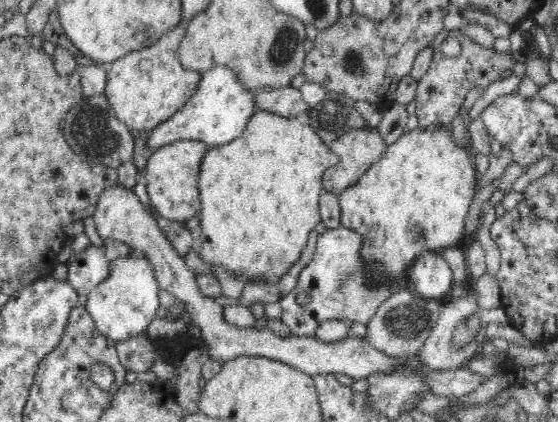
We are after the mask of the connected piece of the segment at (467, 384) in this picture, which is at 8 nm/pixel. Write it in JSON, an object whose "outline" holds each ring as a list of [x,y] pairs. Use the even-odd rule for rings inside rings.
{"outline":[[[118,184],[105,188],[97,200],[97,206],[95,206],[92,217],[95,228],[102,240],[113,238],[124,242],[128,244],[128,248],[142,252],[152,263],[154,275],[160,288],[168,290],[176,298],[184,302],[184,314],[188,314],[193,323],[199,325],[201,338],[208,345],[208,353],[211,360],[224,364],[228,360],[241,355],[253,355],[285,362],[309,375],[340,372],[356,379],[366,378],[366,376],[376,372],[390,373],[401,365],[407,365],[413,371],[423,375],[425,383],[428,384],[433,394],[443,397],[465,396],[471,394],[483,384],[483,377],[477,375],[475,371],[471,371],[467,366],[445,371],[428,370],[426,366],[422,366],[422,362],[418,360],[418,355],[391,358],[371,346],[367,339],[360,339],[352,335],[336,343],[324,343],[315,338],[315,336],[298,337],[291,334],[289,337],[281,338],[268,328],[254,326],[245,328],[233,327],[222,315],[223,306],[201,293],[197,281],[195,281],[195,275],[185,263],[185,259],[179,256],[174,246],[162,233],[158,222],[151,213],[147,212],[145,205],[134,194],[133,189],[125,188]],[[419,369],[423,369],[423,372],[418,372]]]}

